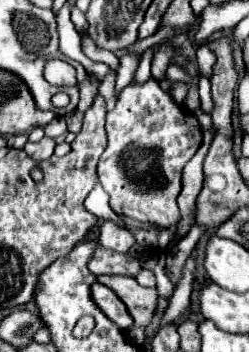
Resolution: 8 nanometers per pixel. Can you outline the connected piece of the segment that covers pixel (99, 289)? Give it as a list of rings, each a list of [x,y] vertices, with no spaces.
[[[94,283],[92,289],[90,289],[90,297],[94,297],[94,303],[98,305],[98,309],[102,309],[102,313],[106,317],[110,317],[110,321],[116,323],[122,331],[126,331],[134,323],[130,313],[126,311],[126,305],[108,287]]]

